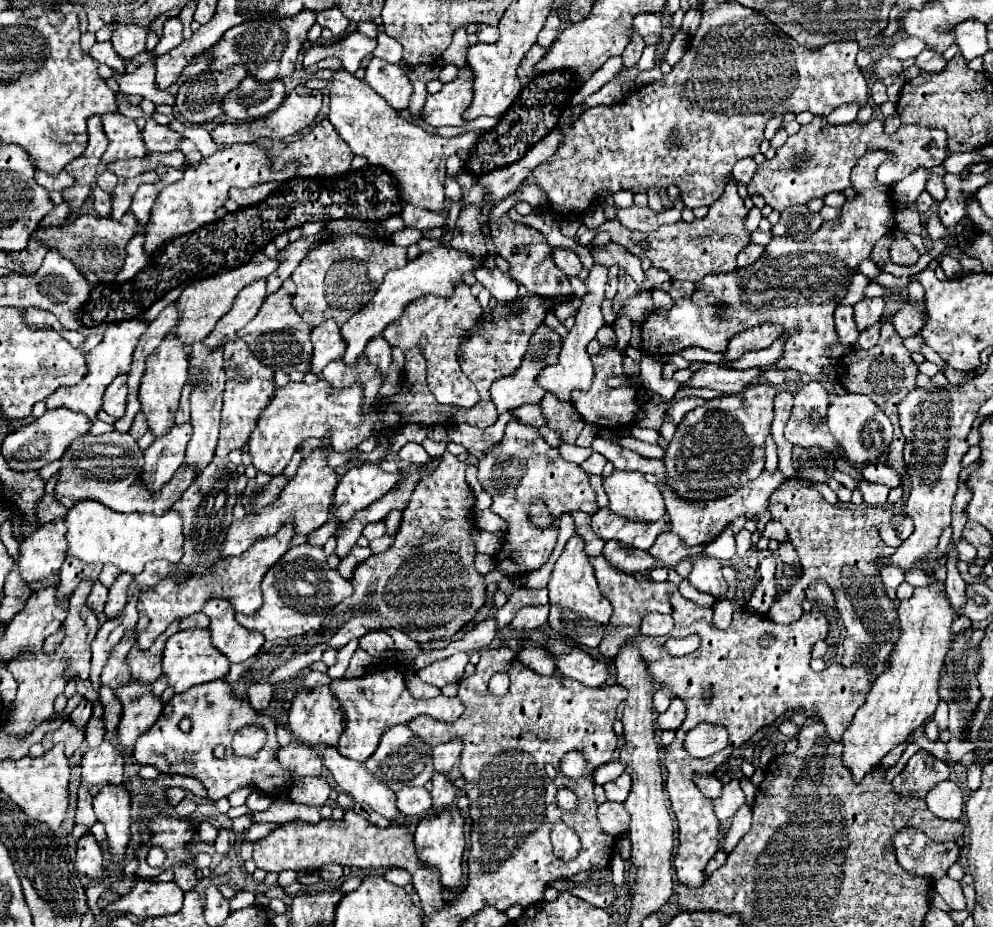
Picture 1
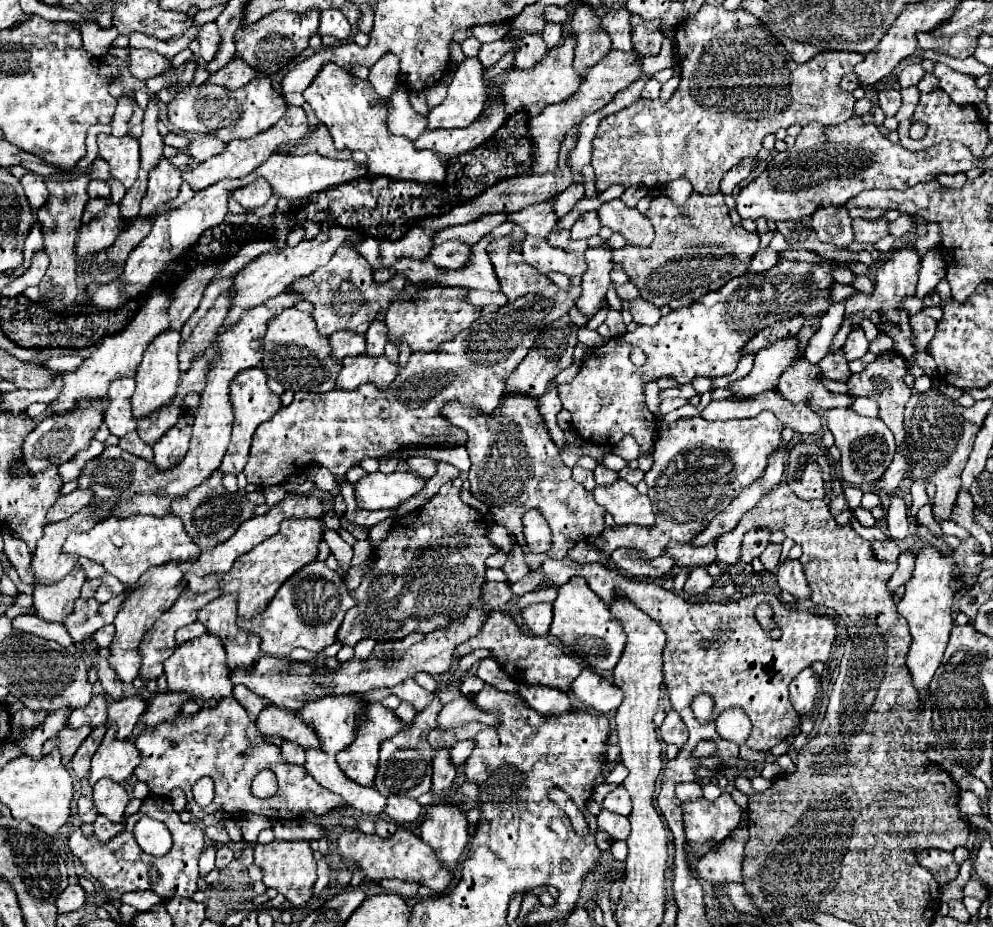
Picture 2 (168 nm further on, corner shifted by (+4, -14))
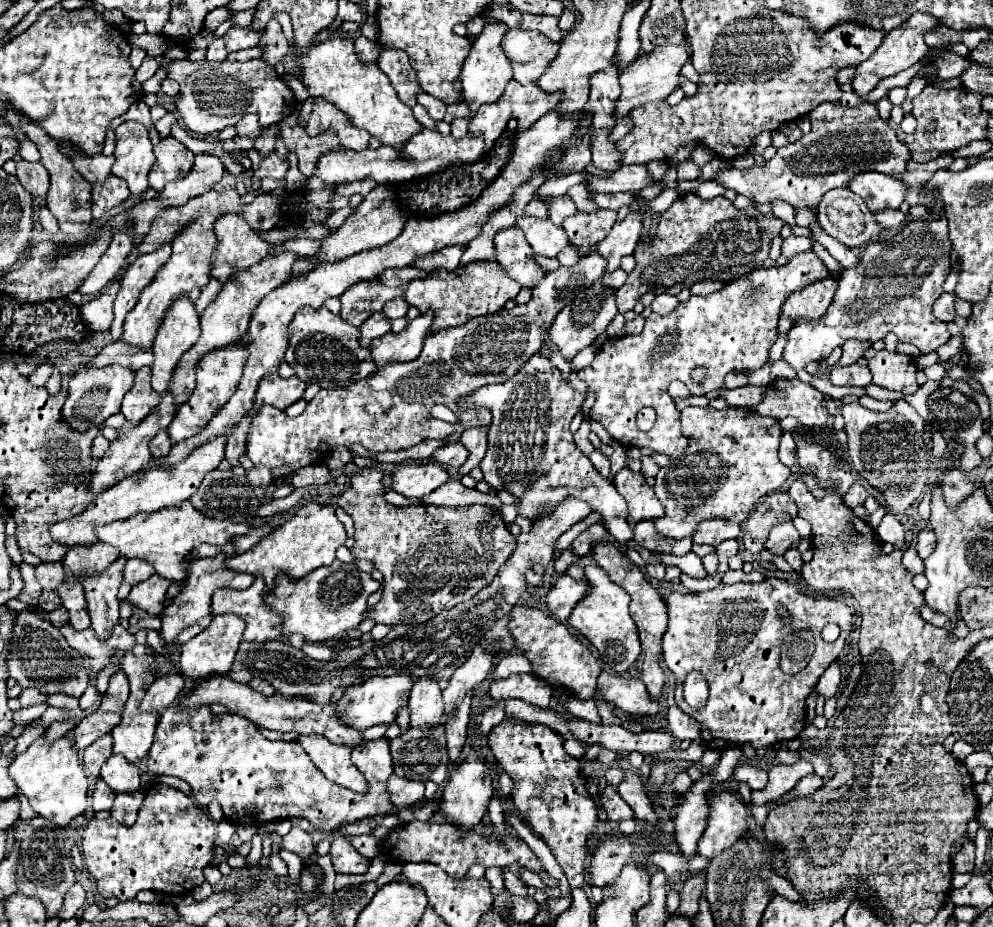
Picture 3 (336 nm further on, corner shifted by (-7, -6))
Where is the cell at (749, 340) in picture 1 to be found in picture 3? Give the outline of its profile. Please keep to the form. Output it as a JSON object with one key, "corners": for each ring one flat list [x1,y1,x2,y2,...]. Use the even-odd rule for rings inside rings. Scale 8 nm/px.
{"corners":[[832,276,824,278,822,282,810,284,808,288,792,294,782,308,782,316,788,316,792,322,798,320,818,320,824,316,832,296,836,292,836,280]]}

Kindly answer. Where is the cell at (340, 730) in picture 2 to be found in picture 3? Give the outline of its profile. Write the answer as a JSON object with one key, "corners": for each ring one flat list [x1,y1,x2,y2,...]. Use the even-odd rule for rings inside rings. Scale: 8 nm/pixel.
{"corners":[[404,674,396,676,374,676,358,686,348,686,344,696,336,702,336,714,348,728,366,730,376,724,390,724,396,718,398,708,408,704,408,692,412,688,412,678]]}

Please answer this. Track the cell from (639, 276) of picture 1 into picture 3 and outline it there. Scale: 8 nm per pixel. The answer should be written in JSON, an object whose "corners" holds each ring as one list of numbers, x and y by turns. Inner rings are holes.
{"corners":[[568,196,550,198,550,202,548,202,550,220,552,220,556,226,562,226,562,222,572,216,572,208,576,208,576,206,574,206,574,202,572,202]]}

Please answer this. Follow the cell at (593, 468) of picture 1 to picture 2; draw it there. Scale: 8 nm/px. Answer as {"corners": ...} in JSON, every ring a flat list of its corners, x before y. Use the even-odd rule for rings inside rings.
{"corners":[[573,466,573,478,579,482,579,484,583,484,587,490,593,490,597,484,595,484,595,480,593,480,593,472,591,470,585,470,585,468,581,468,581,466]]}

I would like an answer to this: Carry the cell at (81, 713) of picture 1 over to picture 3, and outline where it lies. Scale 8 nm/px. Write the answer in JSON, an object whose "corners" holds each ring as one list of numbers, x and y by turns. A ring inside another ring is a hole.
{"corners":[[118,670,116,674,112,674,110,678,110,686,108,690,102,694,102,702,100,702,100,712,116,712,120,714,124,704,128,700,128,678,122,670]]}

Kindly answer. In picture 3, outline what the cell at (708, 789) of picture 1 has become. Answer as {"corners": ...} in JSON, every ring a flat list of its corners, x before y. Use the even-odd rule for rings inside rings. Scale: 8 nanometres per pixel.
{"corners":[[680,772,680,774,674,778,672,788,674,788,676,792,682,792,682,794,684,794,692,784,694,784,694,782,692,782,692,778,690,778,686,772]]}

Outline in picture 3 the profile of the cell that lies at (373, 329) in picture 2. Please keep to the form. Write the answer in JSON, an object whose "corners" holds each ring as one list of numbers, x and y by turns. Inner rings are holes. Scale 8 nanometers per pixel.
{"corners":[[404,298,390,300,390,302,384,306,384,310,382,310,382,314,384,314,388,320,402,318,402,316,406,316,406,312,408,312,408,304,406,304]]}

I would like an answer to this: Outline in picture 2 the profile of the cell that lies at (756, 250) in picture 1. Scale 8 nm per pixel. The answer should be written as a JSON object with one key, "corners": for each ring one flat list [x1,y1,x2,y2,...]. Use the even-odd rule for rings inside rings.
{"corners":[[761,248,761,252,757,252,757,256,753,258,753,264,749,266,751,272,765,272,769,268,773,268,779,262,781,252,773,250,773,248]]}

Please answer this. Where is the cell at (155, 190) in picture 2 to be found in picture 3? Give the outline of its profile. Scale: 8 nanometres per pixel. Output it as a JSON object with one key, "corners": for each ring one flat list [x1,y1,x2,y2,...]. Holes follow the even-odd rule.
{"corners":[[172,136,162,138,160,144,154,146,154,154,156,154,156,162,150,170,148,180,156,192,160,192,160,188,164,188,166,182,188,176,194,164,194,154,186,150,186,146,174,140]]}

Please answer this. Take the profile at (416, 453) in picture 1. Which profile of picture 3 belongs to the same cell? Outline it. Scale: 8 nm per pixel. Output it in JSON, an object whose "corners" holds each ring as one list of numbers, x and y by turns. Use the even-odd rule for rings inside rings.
{"corners":[[462,442,436,448,432,454,432,460,444,468,460,468,466,458,468,458,468,450,462,446]]}

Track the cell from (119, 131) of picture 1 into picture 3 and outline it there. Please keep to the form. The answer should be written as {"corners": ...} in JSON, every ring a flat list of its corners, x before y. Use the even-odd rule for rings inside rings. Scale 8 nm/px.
{"corners":[[124,122,116,128,116,162,112,174,128,182,134,196,140,196,148,188,148,172,154,164,152,142,146,126,138,122]]}

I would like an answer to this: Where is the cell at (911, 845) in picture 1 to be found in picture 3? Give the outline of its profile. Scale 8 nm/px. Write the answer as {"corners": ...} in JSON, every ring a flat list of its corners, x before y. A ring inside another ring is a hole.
{"corners":[[966,842,962,850,954,856,954,872,970,872,974,868,974,844]]}

